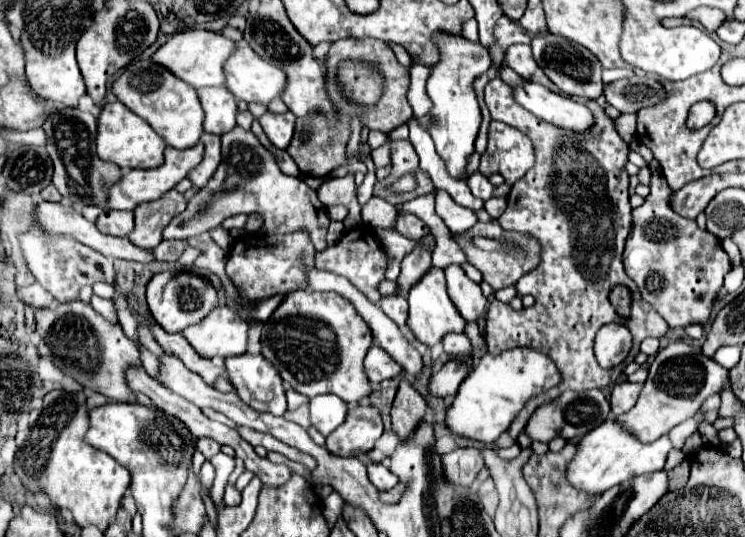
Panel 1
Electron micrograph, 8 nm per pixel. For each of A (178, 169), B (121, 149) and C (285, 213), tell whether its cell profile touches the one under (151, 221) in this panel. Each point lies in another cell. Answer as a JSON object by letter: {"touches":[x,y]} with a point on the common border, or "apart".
{"A":{"touches":[153,199]},"B":"apart","C":{"touches":[171,219]}}

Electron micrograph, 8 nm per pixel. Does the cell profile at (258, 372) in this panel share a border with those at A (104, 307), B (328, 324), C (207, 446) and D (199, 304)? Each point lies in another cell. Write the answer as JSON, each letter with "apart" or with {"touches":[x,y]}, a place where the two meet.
{"A":"apart","B":{"touches":[272,366]},"C":"apart","D":"apart"}

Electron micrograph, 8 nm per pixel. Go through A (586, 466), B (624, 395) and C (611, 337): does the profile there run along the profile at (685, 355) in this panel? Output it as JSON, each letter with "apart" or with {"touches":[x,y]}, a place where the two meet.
{"A":{"touches":[654,439]},"B":{"touches":[633,406]},"C":"apart"}

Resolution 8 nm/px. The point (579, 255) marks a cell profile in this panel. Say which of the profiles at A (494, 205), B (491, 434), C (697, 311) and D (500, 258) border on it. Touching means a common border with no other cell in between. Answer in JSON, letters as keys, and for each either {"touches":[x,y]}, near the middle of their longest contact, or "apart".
{"A":{"touches":[505,208]},"B":{"touches":[538,393]},"C":{"touches":[634,281]},"D":{"touches":[530,238]}}

